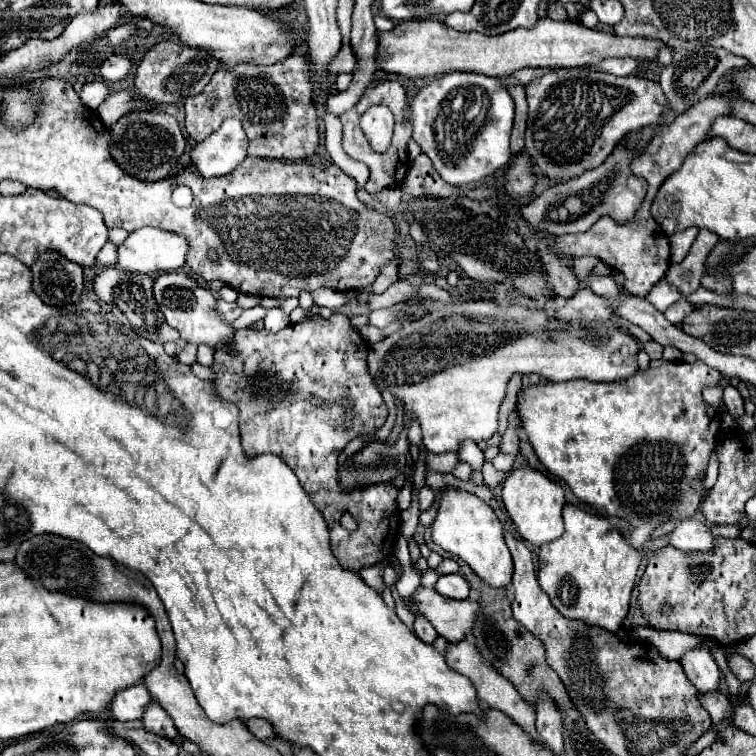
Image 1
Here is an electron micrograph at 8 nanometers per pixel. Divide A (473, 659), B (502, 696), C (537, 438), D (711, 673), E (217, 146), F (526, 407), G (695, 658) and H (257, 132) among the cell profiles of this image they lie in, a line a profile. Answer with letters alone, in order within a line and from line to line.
A B
C F
D G
E
H

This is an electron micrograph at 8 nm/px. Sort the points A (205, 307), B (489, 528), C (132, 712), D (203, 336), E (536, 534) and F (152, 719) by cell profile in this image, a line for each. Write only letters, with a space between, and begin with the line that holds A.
A D
B
C
E
F

